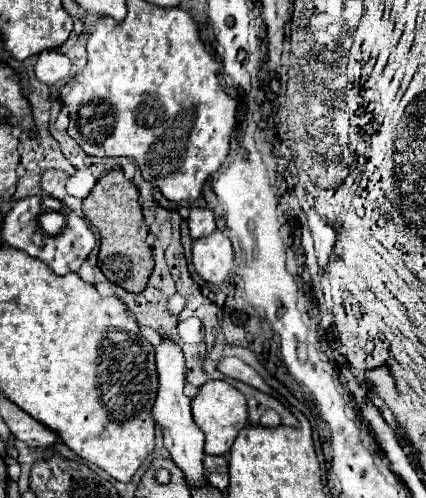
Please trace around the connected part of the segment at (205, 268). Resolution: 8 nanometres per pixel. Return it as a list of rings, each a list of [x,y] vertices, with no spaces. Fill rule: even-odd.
[[[216,230],[208,238],[196,240],[192,244],[192,264],[202,280],[222,284],[234,266],[234,250],[228,236]]]

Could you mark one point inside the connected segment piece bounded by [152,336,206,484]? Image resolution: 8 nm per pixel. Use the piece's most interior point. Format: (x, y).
(183, 439)

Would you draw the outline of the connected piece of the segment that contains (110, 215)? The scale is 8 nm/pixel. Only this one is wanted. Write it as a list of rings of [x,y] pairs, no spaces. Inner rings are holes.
[[[112,170],[102,176],[92,192],[84,198],[84,216],[100,232],[102,244],[98,254],[98,266],[104,276],[128,292],[142,292],[148,276],[154,270],[152,250],[146,244],[148,228],[142,220],[142,206],[138,204],[138,190],[132,180],[124,178],[122,170]]]

